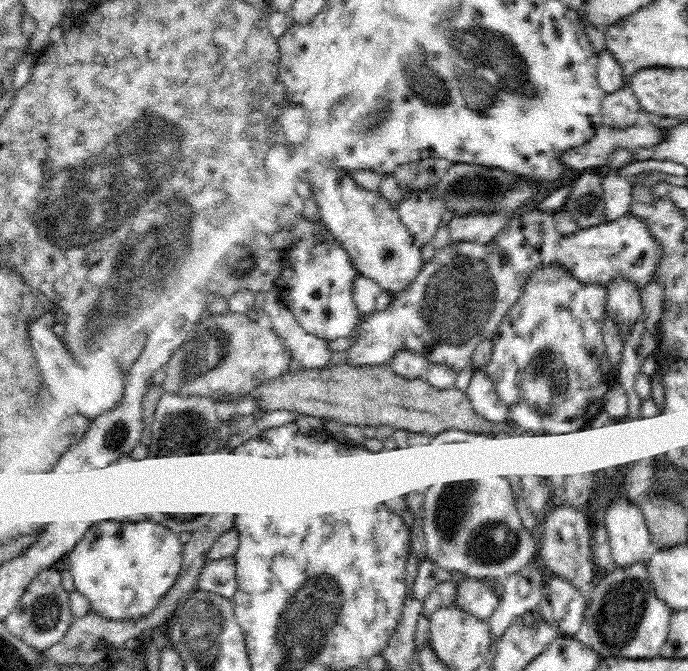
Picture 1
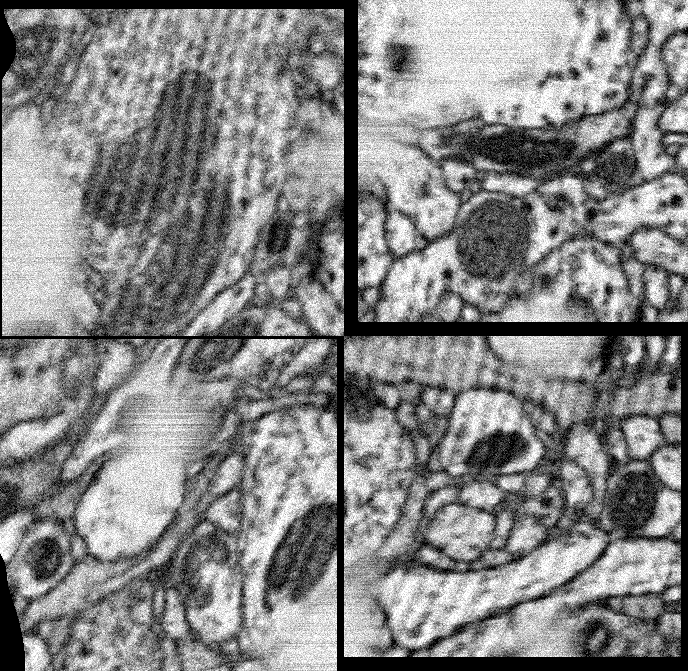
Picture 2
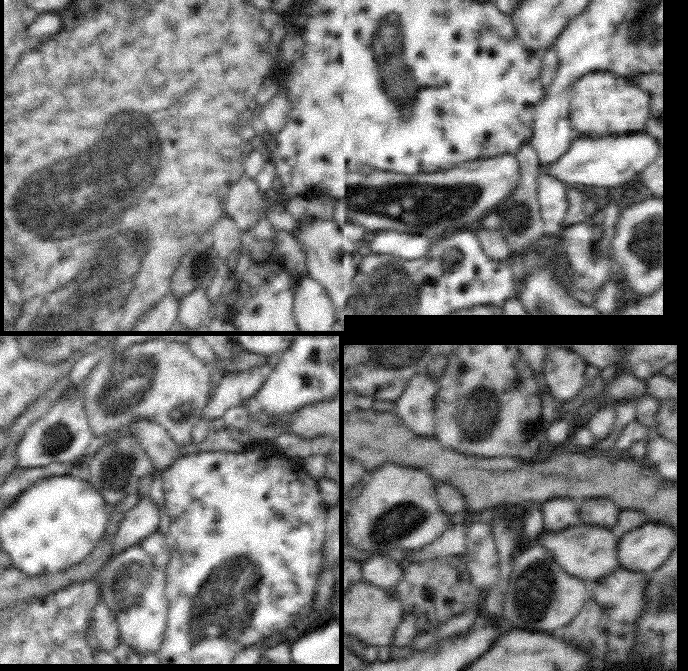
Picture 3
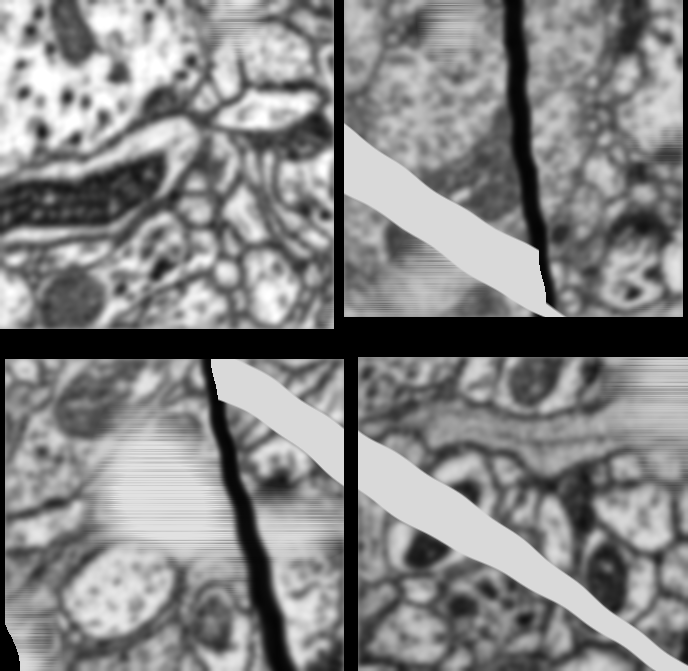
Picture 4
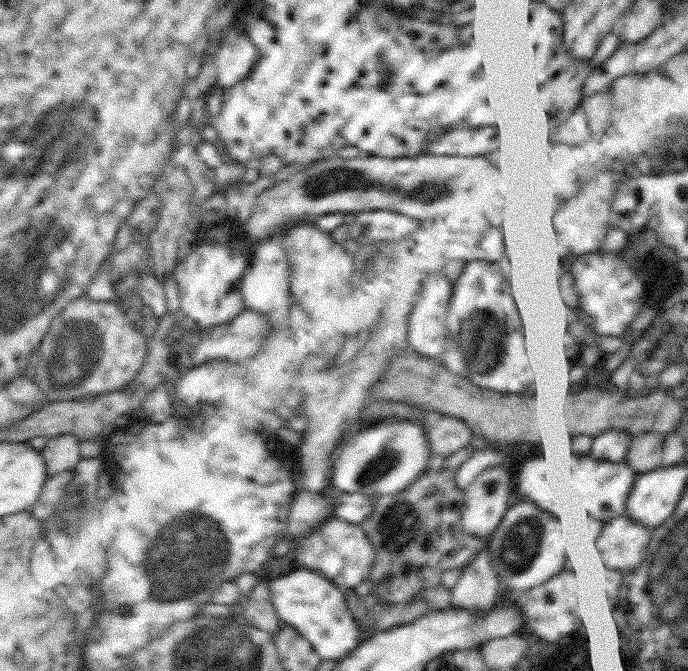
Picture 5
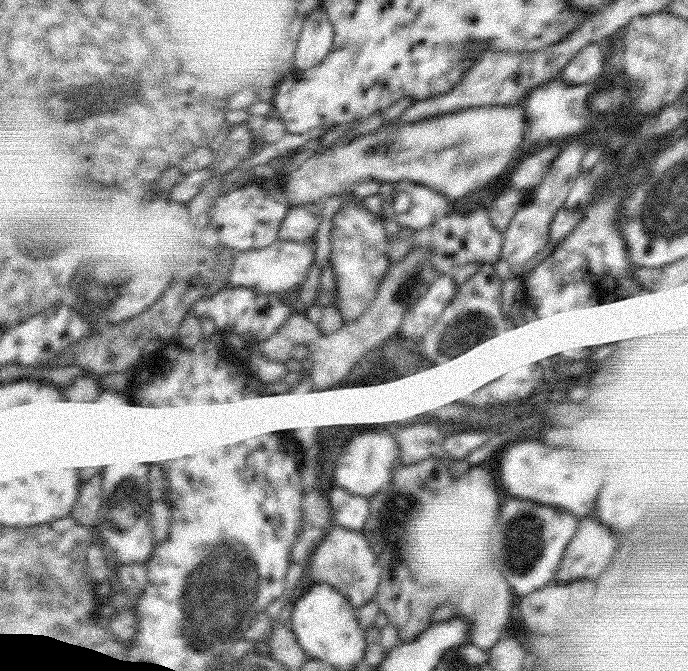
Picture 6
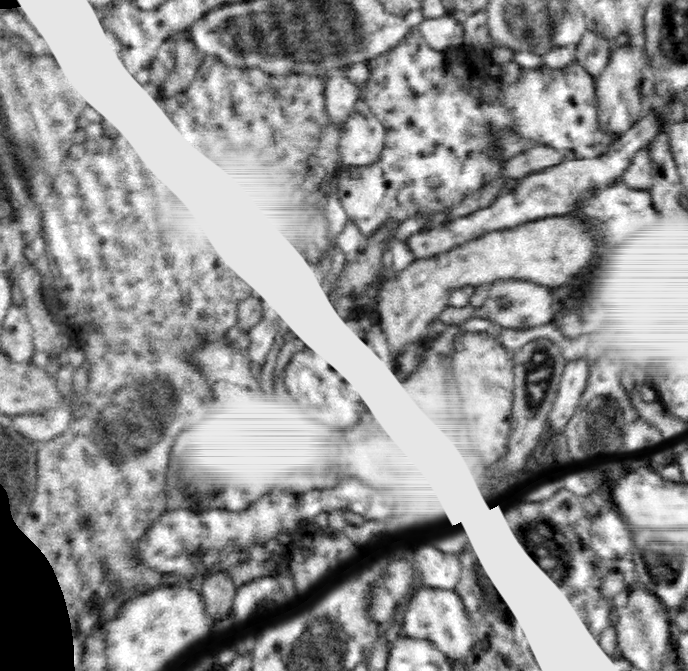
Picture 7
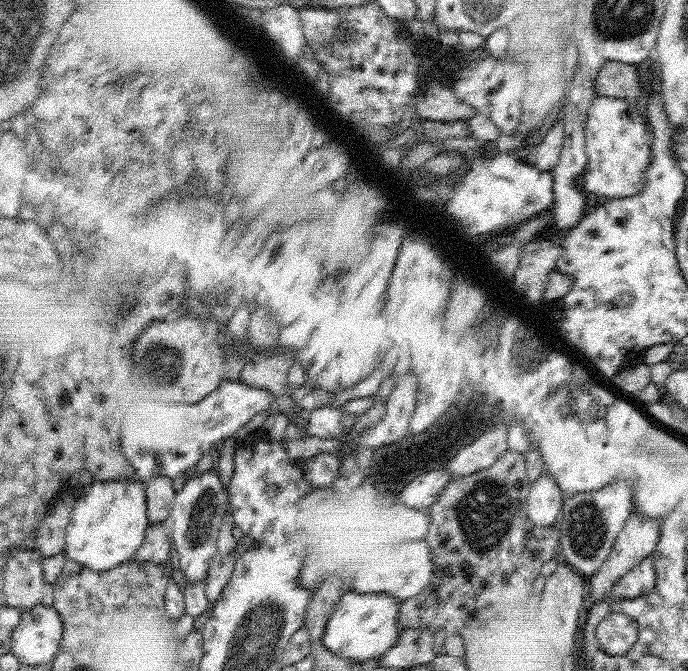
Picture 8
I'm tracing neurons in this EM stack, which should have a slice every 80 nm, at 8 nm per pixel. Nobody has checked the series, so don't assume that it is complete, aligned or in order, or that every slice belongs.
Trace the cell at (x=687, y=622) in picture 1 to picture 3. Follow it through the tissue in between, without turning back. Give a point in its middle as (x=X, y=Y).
(x=587, y=632)

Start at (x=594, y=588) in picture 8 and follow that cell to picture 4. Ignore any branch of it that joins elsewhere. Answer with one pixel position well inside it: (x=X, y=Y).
(x=687, y=570)

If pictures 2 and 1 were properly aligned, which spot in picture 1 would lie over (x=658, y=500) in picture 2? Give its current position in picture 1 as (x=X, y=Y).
(x=641, y=618)

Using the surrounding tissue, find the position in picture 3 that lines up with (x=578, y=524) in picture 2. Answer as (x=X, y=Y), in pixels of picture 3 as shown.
(x=481, y=610)

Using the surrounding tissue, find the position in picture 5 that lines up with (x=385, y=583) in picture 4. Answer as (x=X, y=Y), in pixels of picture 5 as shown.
(x=329, y=497)

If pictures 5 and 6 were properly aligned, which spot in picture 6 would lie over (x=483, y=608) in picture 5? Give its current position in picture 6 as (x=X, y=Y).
(x=493, y=607)

